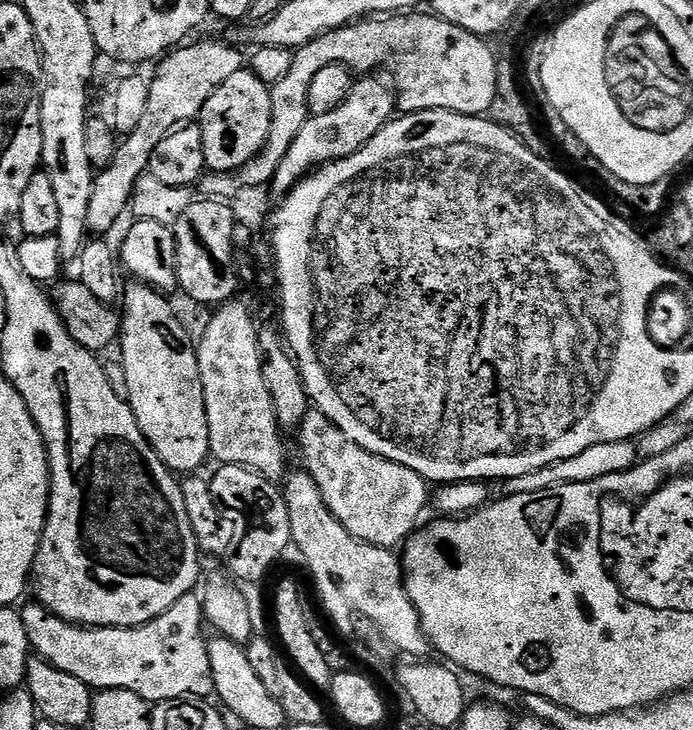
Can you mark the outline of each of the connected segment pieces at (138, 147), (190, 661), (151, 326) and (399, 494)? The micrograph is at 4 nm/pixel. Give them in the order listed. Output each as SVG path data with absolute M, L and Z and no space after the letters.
M220 40L192 43L177 47L155 65L156 73L150 76L146 111L142 113L141 121L117 143L110 166L95 173L90 190L90 206L86 210L89 233L108 234L104 232L110 231L123 218L124 212L126 216L134 186L147 173L150 154L154 154L154 149L162 143L162 138L185 124L193 123L199 117L202 106L206 106L210 94L214 94L214 90L218 90L226 78L238 74L245 67L246 56Z
M195 591L187 592L182 598L178 598L178 602L174 602L174 606L170 606L170 610L166 610L150 622L138 625L137 628L77 626L52 615L35 602L29 602L25 608L21 607L19 613L22 626L26 626L29 649L39 659L52 664L58 670L66 670L66 674L74 674L78 682L86 682L86 686L90 689L130 690L152 706L162 704L166 700L208 698L213 695L208 640L203 632L203 628L206 628L204 606L201 597Z
M132 282L123 289L122 305L124 304L124 312L120 316L120 335L118 337L118 349L120 348L119 363L124 365L126 370L126 390L128 391L128 405L132 407L134 418L138 422L138 426L142 430L144 437L152 444L152 449L158 454L158 458L162 458L164 465L169 468L173 474L196 474L201 471L200 467L210 460L210 429L207 426L206 400L203 398L202 378L199 376L198 358L196 357L196 344L188 337L188 332L184 329L182 321L176 317L174 309L168 305L169 297L163 292L157 292L154 288L139 282Z
M309 410L300 423L298 435L300 452L304 455L303 471L315 478L326 506L330 506L334 518L338 518L354 538L379 548L395 549L417 531L420 515L430 504L429 481L410 470L410 466L362 450L362 446L350 442L330 418L318 411Z

